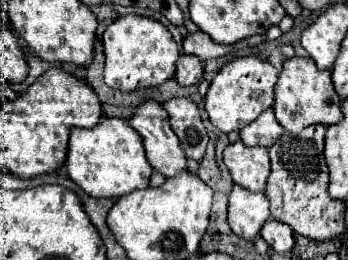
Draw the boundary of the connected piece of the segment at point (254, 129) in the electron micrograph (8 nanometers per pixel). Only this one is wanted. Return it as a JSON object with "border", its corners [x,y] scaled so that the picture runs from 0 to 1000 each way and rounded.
{"border":[[[770,415],[730,469],[718,469],[713,485],[701,485],[690,500],[690,531],[707,562],[776,569],[787,546],[805,538],[810,508],[816,508],[816,492],[793,469],[793,454],[782,438],[782,415]]]}

